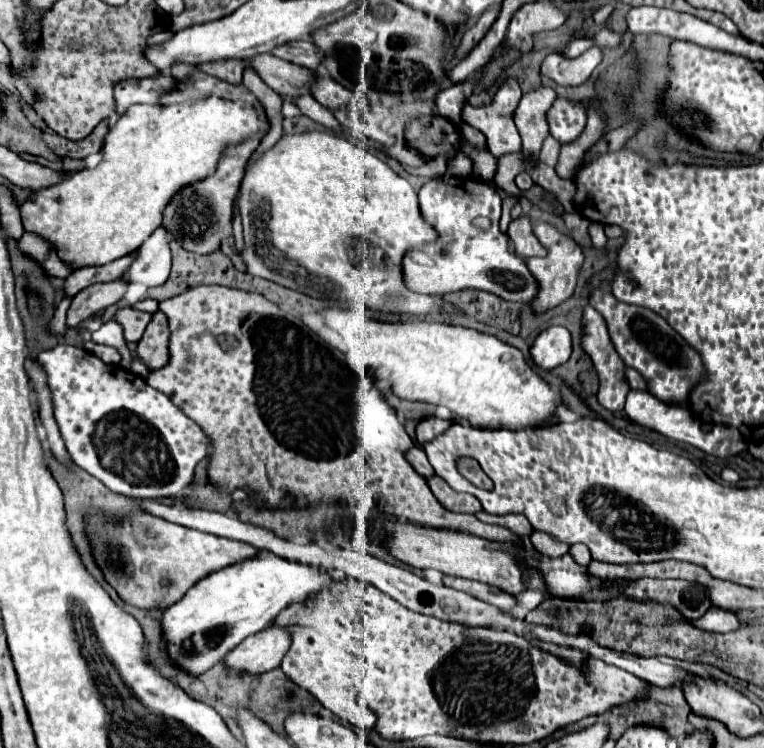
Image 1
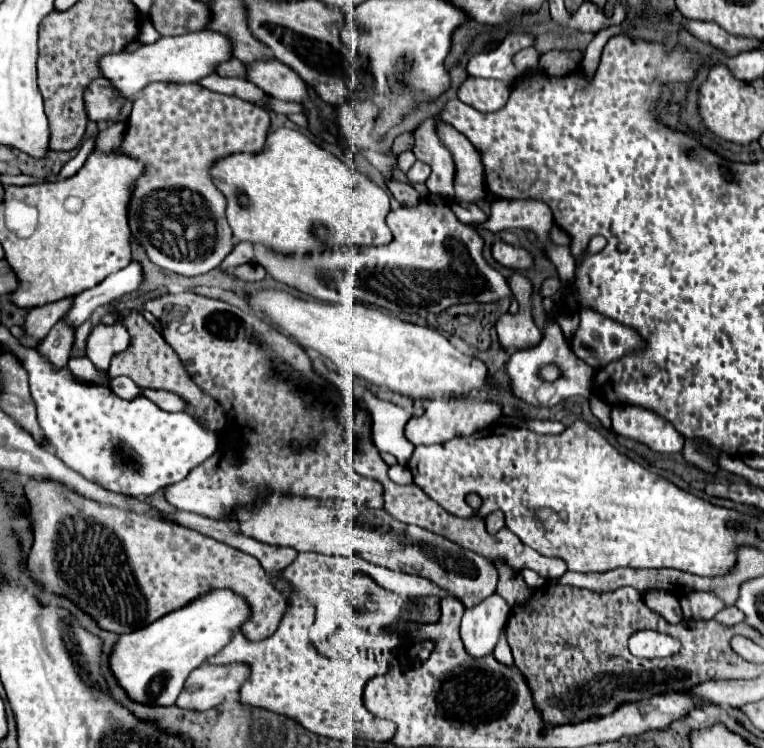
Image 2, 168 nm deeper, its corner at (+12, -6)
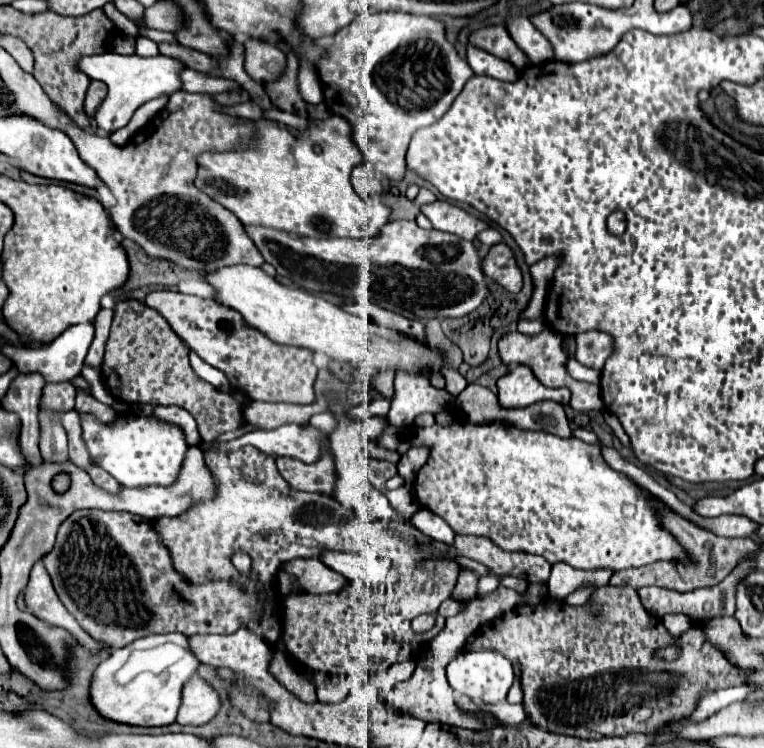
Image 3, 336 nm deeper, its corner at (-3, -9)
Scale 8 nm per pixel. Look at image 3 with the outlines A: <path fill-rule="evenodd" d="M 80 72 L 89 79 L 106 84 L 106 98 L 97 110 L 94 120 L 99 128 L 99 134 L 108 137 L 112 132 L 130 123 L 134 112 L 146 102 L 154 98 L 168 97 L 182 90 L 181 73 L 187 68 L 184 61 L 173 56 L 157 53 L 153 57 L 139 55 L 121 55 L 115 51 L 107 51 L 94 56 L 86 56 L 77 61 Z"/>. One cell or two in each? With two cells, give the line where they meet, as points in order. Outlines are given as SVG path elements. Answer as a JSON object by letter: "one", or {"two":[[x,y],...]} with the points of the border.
{"A":"one"}

